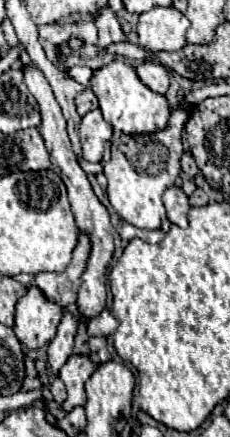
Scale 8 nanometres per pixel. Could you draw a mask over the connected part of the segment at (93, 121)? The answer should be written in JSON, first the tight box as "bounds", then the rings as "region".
{"bounds":[80,109,112,163],"region":[[[92,109],[82,117],[80,123],[80,143],[82,143],[82,155],[86,161],[98,163],[102,161],[104,145],[112,137],[112,127],[102,119],[100,109]]]}

